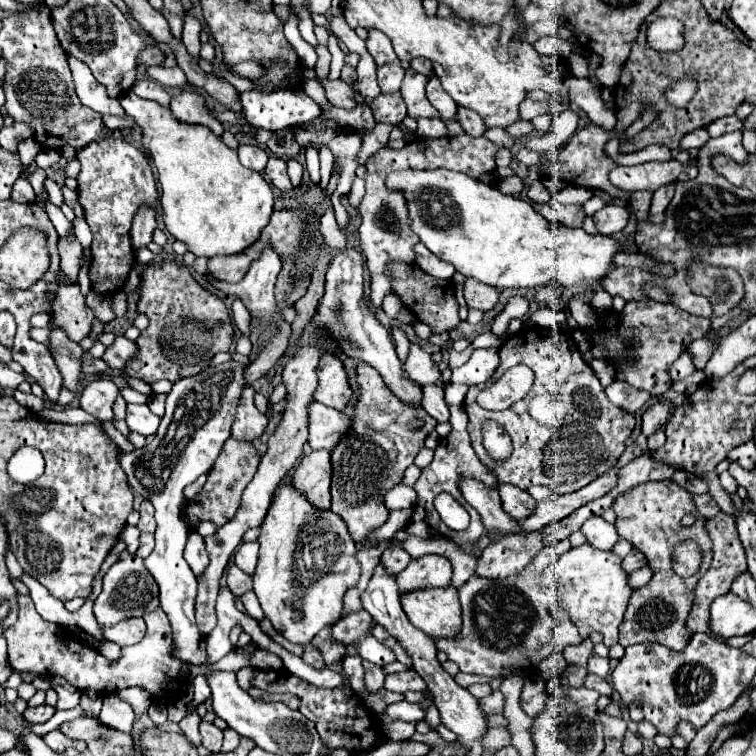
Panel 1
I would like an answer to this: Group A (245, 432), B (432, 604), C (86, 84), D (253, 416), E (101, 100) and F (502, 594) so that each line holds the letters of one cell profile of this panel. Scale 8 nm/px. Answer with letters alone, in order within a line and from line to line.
A D
B
C E
F

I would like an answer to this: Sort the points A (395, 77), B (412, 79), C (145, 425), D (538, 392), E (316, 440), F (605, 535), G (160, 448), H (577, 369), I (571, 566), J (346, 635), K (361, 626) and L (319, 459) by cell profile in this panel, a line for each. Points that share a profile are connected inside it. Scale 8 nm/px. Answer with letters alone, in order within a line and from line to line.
A
B
C
D H
E
F
G
I
J K
L

